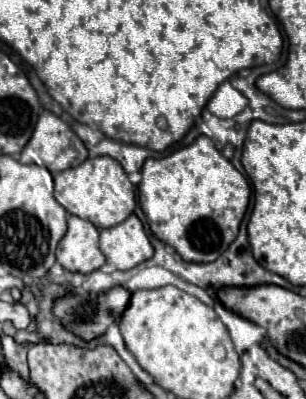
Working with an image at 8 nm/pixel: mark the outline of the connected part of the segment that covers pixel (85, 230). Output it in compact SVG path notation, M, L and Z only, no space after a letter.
M69 216L67 232L57 246L57 262L71 272L87 274L105 264L99 250L99 230L79 216Z

